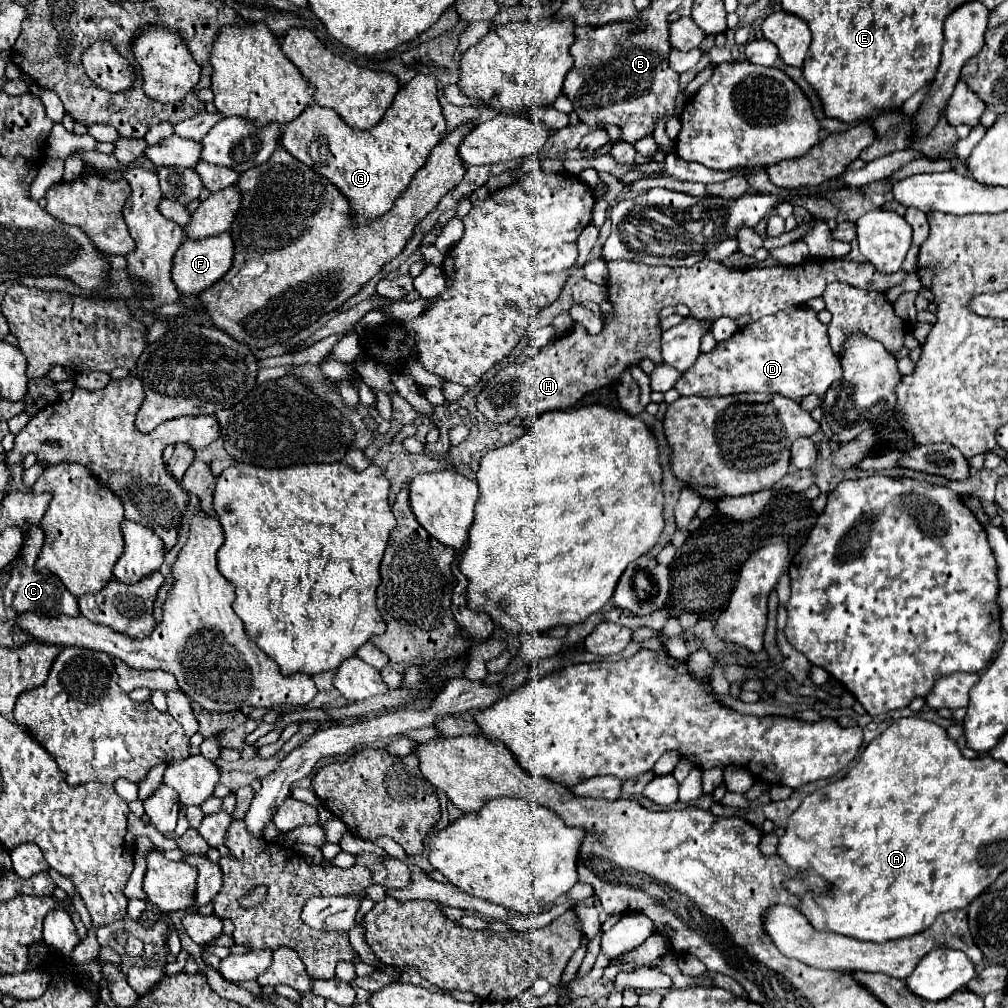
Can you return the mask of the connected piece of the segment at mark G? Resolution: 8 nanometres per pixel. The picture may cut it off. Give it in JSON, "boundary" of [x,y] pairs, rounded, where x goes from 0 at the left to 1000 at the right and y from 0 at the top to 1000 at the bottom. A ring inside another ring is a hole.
{"boundary":[[[413,75],[393,93],[391,103],[383,109],[381,117],[371,127],[351,129],[331,109],[308,103],[292,121],[280,125],[280,143],[292,157],[306,163],[308,167],[323,175],[327,181],[331,181],[335,188],[347,198],[347,204],[353,210],[353,220],[361,222],[363,216],[379,214],[391,204],[391,200],[409,181],[411,173],[423,163],[425,153],[440,137],[440,133],[442,133],[442,119],[438,113],[438,105],[435,101],[433,77]]]}

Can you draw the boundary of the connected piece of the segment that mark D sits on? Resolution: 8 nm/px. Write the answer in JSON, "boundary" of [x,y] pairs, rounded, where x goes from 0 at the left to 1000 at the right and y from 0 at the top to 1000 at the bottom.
{"boundary":[[[784,304],[772,312],[732,325],[724,337],[712,341],[702,351],[694,351],[688,363],[675,373],[669,385],[677,393],[770,389],[792,399],[802,391],[817,393],[819,385],[833,375],[833,355],[823,343],[819,323],[812,317],[806,306]]]}

